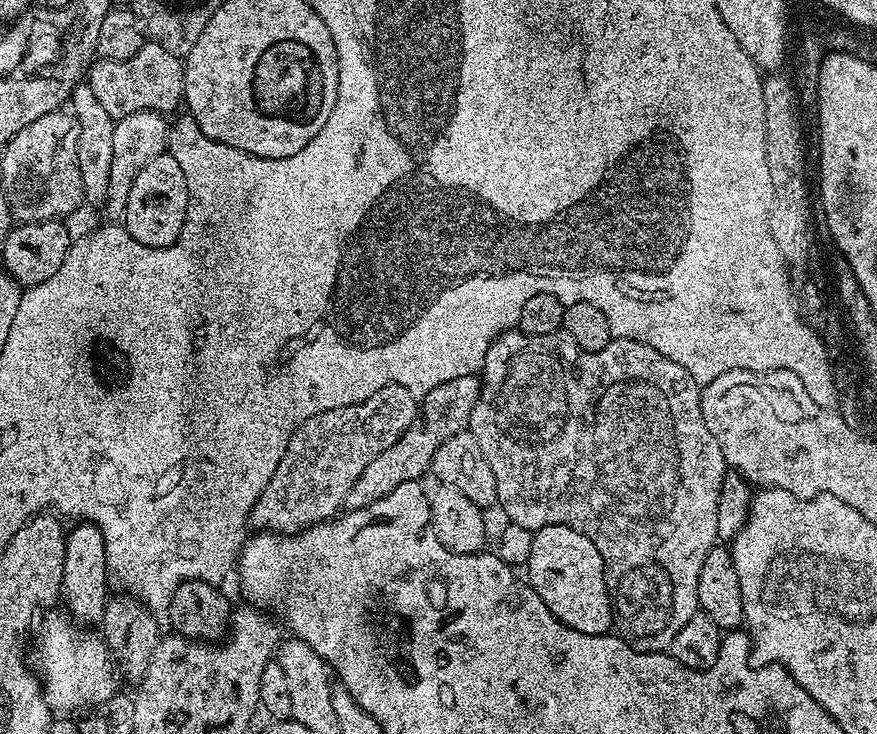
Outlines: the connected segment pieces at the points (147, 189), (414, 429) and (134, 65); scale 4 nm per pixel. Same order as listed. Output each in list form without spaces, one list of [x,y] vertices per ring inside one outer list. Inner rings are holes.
[[[171,154],[156,156],[134,178],[129,200],[122,215],[122,227],[137,244],[151,248],[169,248],[180,237],[182,226],[188,217],[188,191],[182,166],[174,162]]]
[[[473,374],[442,382],[434,386],[434,390],[427,392],[419,401],[414,422],[402,434],[402,438],[394,442],[394,446],[382,450],[382,454],[378,454],[378,458],[374,458],[374,462],[370,462],[370,466],[362,470],[358,482],[354,482],[350,494],[346,494],[343,507],[348,510],[364,508],[365,505],[390,494],[394,486],[402,486],[402,482],[419,481],[431,469],[434,454],[438,454],[438,446],[442,446],[446,438],[454,438],[454,434],[467,429],[470,414],[480,400],[481,383],[481,377]]]
[[[146,42],[134,58],[125,60],[93,59],[86,72],[86,82],[94,96],[113,118],[135,112],[162,112],[172,114],[184,99],[184,65],[181,57],[170,54],[162,44]]]

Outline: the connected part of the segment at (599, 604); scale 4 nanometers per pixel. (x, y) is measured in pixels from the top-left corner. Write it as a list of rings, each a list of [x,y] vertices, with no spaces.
[[[565,524],[542,526],[533,531],[532,537],[534,550],[530,550],[526,580],[540,595],[542,602],[546,602],[550,611],[567,628],[591,636],[611,633],[614,628],[614,609],[604,571],[604,559],[598,546],[594,546],[586,534]]]

